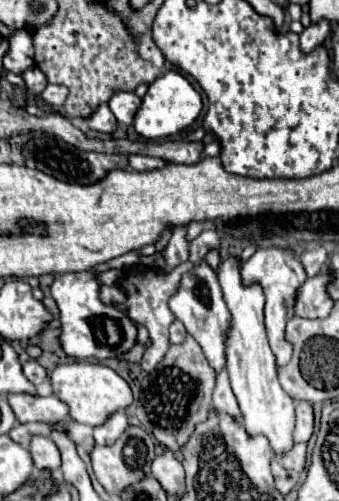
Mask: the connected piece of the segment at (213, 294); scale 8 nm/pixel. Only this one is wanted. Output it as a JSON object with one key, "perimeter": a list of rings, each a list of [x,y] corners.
{"perimeter":[[[201,261],[197,267],[193,267],[193,271],[183,275],[179,291],[169,299],[169,309],[185,325],[187,333],[195,337],[209,365],[215,369],[215,373],[219,373],[225,367],[225,339],[227,339],[229,323],[231,323],[231,313],[223,301],[217,273],[205,261]]]}

